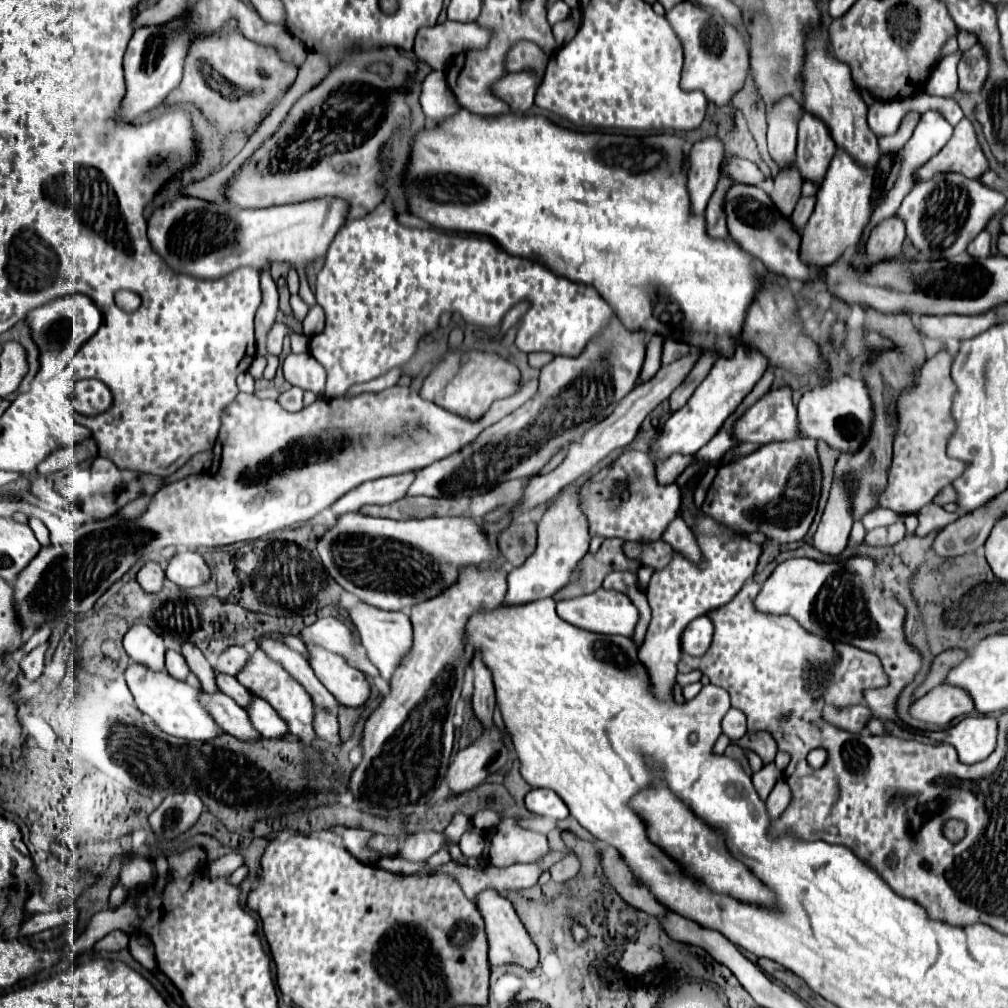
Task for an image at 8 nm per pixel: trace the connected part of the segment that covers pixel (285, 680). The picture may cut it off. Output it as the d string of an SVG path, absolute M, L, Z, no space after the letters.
M256 649L256 651L250 655L248 663L238 671L236 679L238 679L244 687L248 687L256 697L268 701L268 703L278 711L278 715L288 723L290 733L298 735L298 737L300 737L302 741L306 741L306 743L310 743L310 741L316 737L314 727L312 727L316 707L314 707L312 697L308 695L308 691L304 691L304 687L300 687L300 683L296 683L296 679L292 679L292 675L288 675L288 671L284 671L284 669L280 667L280 663L276 663L274 659L268 659L268 655L266 655L264 651Z

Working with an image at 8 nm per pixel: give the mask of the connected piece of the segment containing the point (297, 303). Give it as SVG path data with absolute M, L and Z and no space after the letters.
M292 295L290 297L290 305L292 305L292 311L294 311L294 317L296 317L296 321L302 321L304 317L306 317L306 313L308 313L308 305L298 297L298 295Z

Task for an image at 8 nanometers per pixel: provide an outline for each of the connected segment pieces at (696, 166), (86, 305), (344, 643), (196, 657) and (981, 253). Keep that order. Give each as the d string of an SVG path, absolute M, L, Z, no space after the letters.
M716 135L696 141L692 145L690 169L688 169L688 191L690 191L692 211L704 213L706 203L720 177L722 159L724 159L724 143Z
M72 293L68 297L54 299L42 307L38 307L36 311L28 313L26 319L30 323L32 337L40 347L38 377L42 381L50 379L52 371L54 371L54 375L60 373L66 367L66 363L78 353L78 349L86 343L86 339L98 331L98 307L90 297L86 297L82 293Z
M324 617L324 619L318 619L316 623L312 623L310 627L304 627L300 631L300 639L306 645L324 647L326 651L332 651L332 653L344 657L348 665L360 669L364 675L370 675L370 677L378 675L378 669L364 655L354 629L348 627L338 617Z
M190 643L182 645L182 655L190 667L190 671L200 679L200 687L204 693L220 693L220 687L216 687L216 673L210 667L210 663L206 661L206 657Z
M982 231L966 249L970 255L974 257L986 257L990 255L990 233L988 231Z

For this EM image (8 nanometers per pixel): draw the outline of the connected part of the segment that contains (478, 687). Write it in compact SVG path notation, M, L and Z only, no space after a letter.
M476 651L472 659L472 669L474 669L474 695L472 695L472 705L474 713L478 719L482 719L484 727L490 725L492 721L492 711L496 703L496 691L494 691L494 681L490 669L482 661L482 653Z

